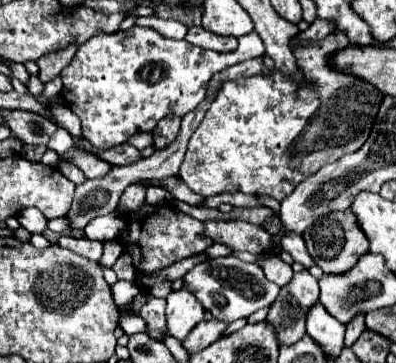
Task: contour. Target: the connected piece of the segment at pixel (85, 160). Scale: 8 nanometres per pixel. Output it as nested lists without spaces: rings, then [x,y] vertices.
[[[70,149],[70,151],[66,151],[62,157],[70,159],[74,165],[78,165],[88,179],[104,177],[106,173],[110,173],[110,171],[114,169],[114,165],[110,165],[108,161],[104,161],[104,159],[100,159],[100,157],[92,155],[92,153],[82,153],[82,151],[76,153],[74,149]]]

